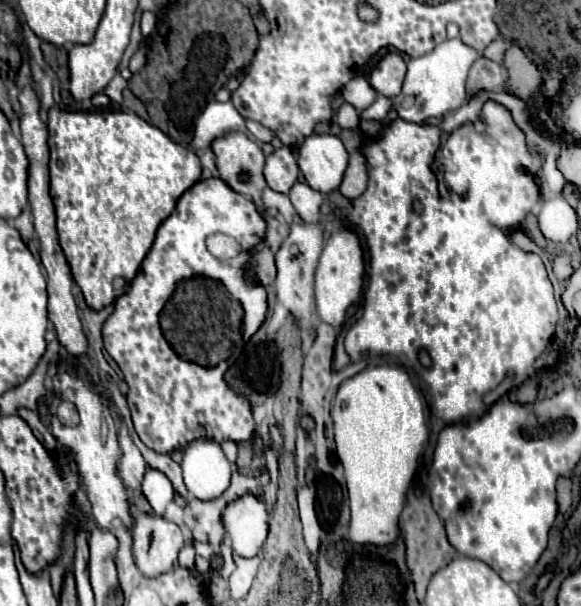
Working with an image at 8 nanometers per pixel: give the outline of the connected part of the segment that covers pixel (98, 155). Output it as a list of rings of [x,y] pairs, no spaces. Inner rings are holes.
[[[50,108],[48,132],[50,194],[56,208],[58,240],[86,304],[92,310],[102,310],[128,290],[152,248],[158,226],[172,214],[178,198],[200,180],[200,158],[192,150],[172,142],[162,130],[142,120],[138,114],[120,110],[64,112]]]

